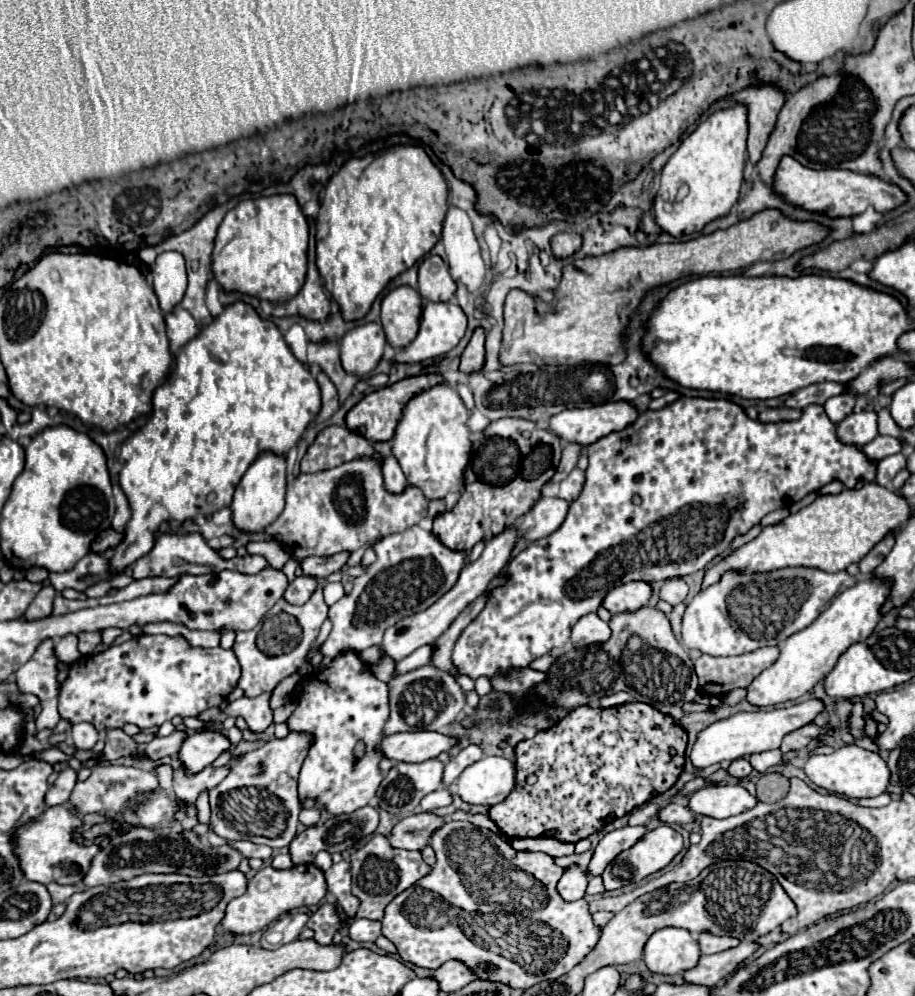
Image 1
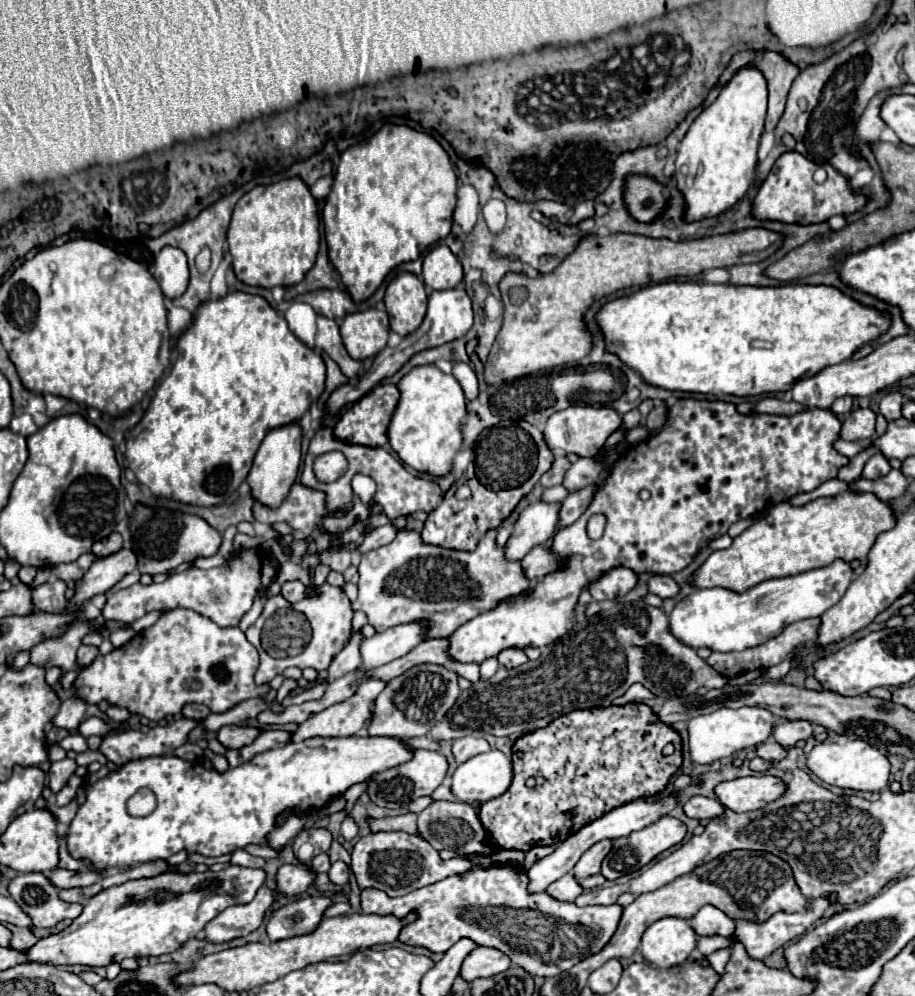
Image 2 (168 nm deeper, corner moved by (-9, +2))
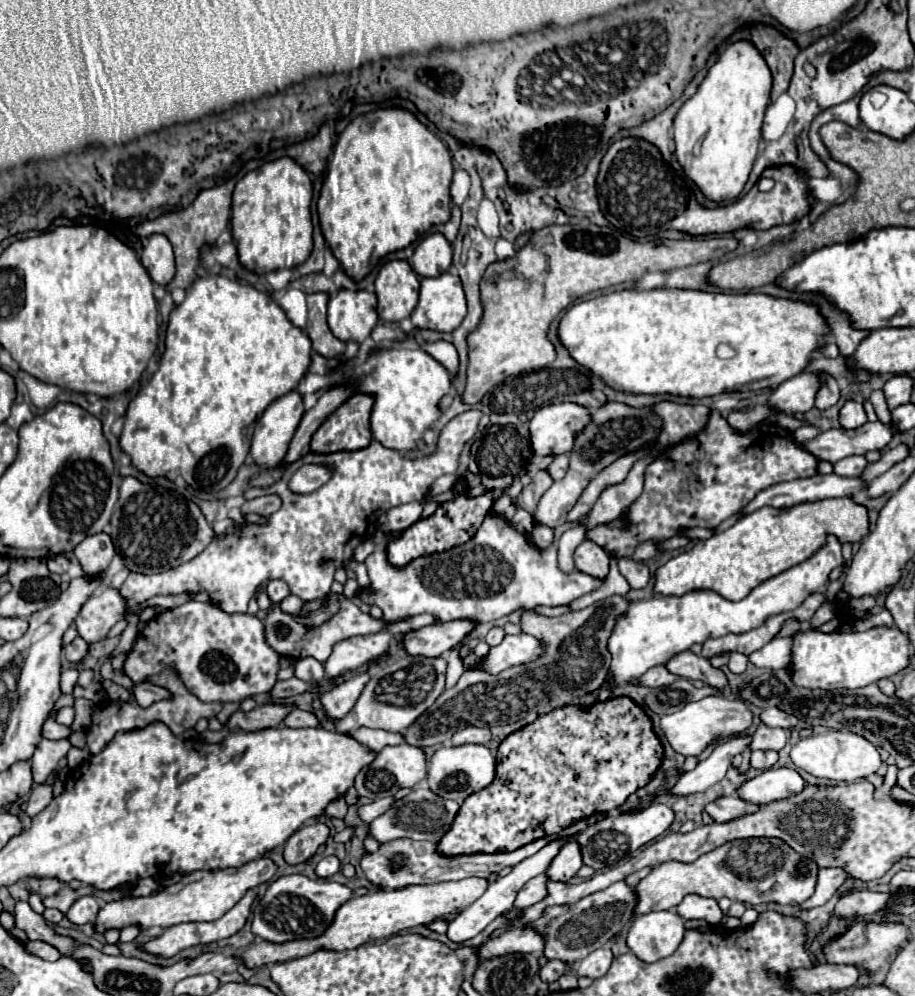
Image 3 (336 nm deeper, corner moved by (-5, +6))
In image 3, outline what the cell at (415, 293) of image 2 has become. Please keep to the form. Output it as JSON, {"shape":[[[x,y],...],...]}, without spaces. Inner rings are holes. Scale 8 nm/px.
{"shape":[[[389,260],[375,278],[377,314],[383,322],[401,322],[419,298],[419,276],[407,260]]]}

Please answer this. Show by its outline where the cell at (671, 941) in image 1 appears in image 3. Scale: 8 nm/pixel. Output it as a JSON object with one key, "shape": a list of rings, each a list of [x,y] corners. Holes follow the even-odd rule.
{"shape":[[[675,910],[641,914],[627,928],[627,946],[643,962],[655,962],[673,954],[683,940],[685,920]]]}

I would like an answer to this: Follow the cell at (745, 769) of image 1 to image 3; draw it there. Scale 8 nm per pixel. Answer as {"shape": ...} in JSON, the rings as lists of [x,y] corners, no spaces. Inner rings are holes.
{"shape":[[[755,750],[751,754],[751,766],[757,770],[769,770],[777,762],[777,752],[765,752],[765,750]]]}

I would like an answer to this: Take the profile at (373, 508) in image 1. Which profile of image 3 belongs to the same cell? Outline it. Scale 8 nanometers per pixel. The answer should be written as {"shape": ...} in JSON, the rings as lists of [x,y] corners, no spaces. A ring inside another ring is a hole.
{"shape":[[[259,496],[259,498],[247,500],[241,506],[241,512],[243,514],[253,512],[253,514],[259,514],[259,516],[269,516],[275,510],[279,510],[279,506],[281,506],[281,498],[279,496]]]}

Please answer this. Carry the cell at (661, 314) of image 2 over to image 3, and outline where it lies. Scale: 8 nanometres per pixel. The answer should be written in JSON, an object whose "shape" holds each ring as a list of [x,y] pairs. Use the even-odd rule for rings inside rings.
{"shape":[[[655,288],[655,290],[621,290],[621,292],[611,292],[603,294],[591,300],[583,300],[575,306],[571,306],[565,316],[559,322],[557,336],[559,342],[569,350],[569,356],[585,368],[589,374],[599,376],[607,386],[613,390],[621,392],[631,392],[631,394],[673,394],[673,396],[685,396],[685,398],[705,398],[705,396],[715,396],[721,392],[735,392],[743,390],[761,390],[761,388],[771,388],[777,386],[779,382],[785,382],[787,378],[793,378],[799,374],[811,360],[811,354],[817,352],[819,348],[819,336],[827,334],[827,324],[819,316],[815,306],[803,304],[803,302],[793,302],[785,298],[773,298],[767,294],[725,294],[725,292],[703,292],[703,290],[669,290],[669,288]],[[719,346],[729,346],[733,350],[731,356],[725,356],[719,350]]]}

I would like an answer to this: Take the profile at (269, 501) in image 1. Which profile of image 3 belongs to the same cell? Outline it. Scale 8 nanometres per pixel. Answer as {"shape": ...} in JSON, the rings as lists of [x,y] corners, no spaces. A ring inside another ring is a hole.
{"shape":[[[297,390],[273,400],[257,420],[251,442],[253,462],[271,470],[275,462],[283,462],[287,446],[303,418],[303,396]]]}

